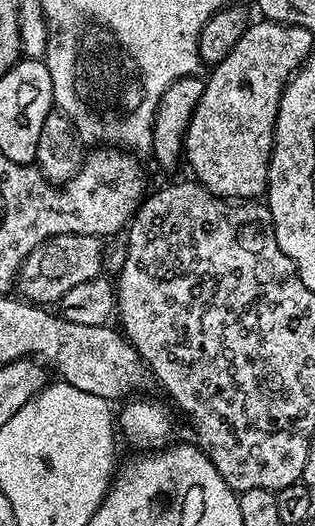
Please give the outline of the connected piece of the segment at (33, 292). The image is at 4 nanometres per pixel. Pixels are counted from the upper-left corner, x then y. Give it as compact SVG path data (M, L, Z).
M60 234L48 238L29 253L21 265L16 289L26 301L34 305L54 305L68 289L100 277L105 268L106 255L104 241L93 234Z

